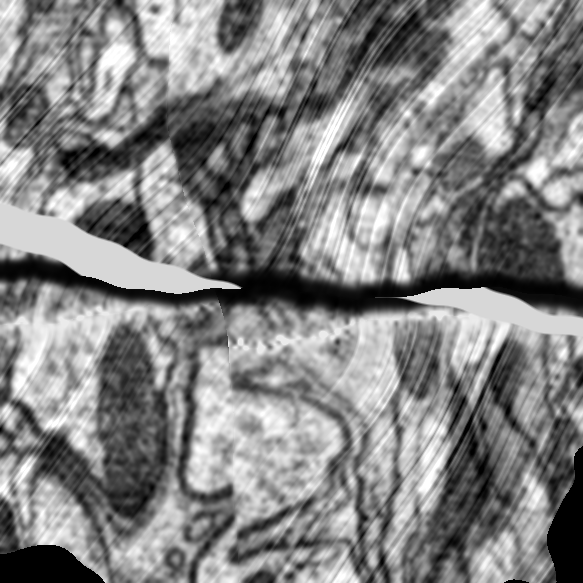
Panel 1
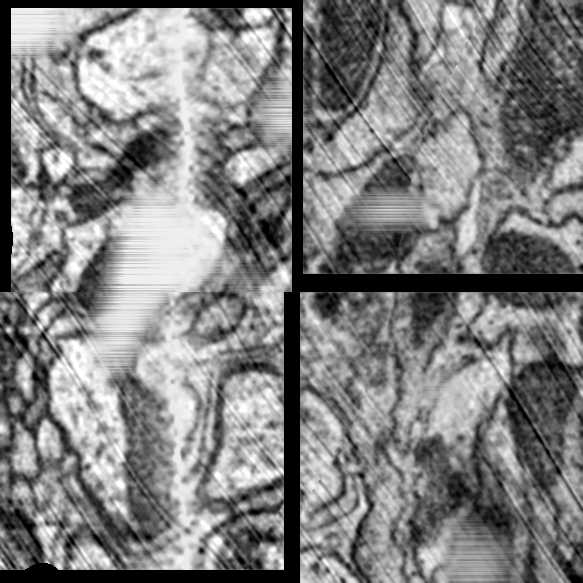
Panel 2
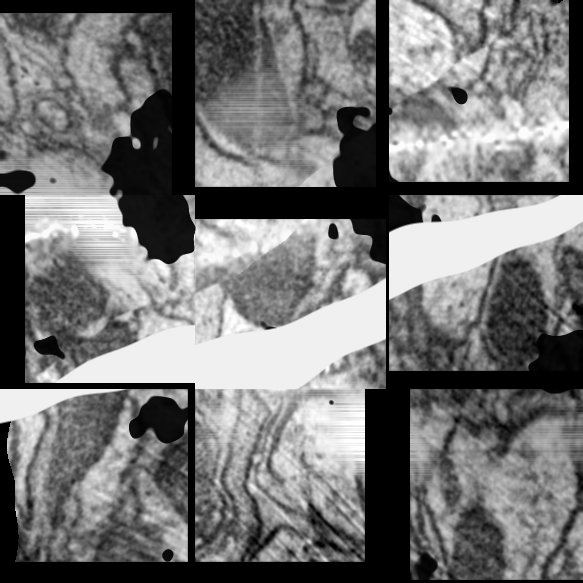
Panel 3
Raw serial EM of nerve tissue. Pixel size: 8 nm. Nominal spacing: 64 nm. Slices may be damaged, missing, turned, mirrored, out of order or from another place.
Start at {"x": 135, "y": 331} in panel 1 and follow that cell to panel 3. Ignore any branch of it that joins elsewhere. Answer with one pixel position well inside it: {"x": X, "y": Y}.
{"x": 502, "y": 505}

